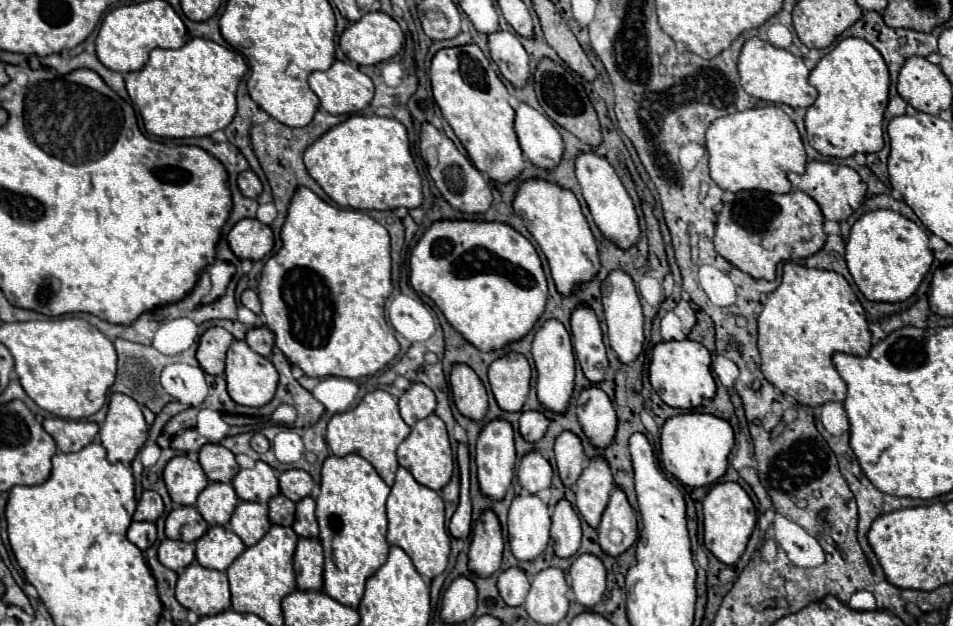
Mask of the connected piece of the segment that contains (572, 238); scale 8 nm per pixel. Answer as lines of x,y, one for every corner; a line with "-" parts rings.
528,180
514,198
514,212
522,218
524,226
544,252
556,290
562,296
570,296
578,286
590,282
598,274
600,260
594,236
580,210
580,202
570,190
546,180

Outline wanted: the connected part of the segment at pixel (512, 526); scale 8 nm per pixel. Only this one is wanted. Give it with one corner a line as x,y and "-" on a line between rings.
532,494
514,498
508,512
508,542
520,562
536,560
548,546
550,510

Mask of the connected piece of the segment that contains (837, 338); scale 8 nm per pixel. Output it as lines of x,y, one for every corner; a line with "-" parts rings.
794,262
784,264
780,286
772,294
768,294
768,300
762,312
758,314
760,370
770,384
780,388
786,396
792,396
798,404
822,406
824,402
830,400
842,402
846,398
846,384
832,364
832,354
844,352
844,354
864,356
868,354
870,346
872,346
872,334
868,328
866,312
842,274
808,268

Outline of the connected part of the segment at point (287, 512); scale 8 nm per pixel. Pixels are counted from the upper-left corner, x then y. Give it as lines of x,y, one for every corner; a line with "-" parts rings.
276,494
268,502
268,518
272,524
292,526
295,520
296,504
288,500
284,494

